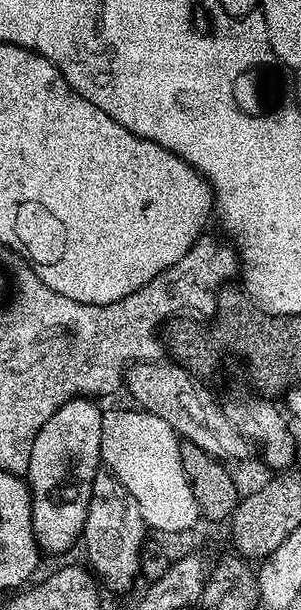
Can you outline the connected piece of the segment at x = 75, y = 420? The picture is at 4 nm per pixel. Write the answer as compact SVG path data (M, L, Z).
M80 395L67 401L37 431L37 439L33 439L33 451L29 455L29 467L25 480L31 490L31 514L33 515L33 531L35 540L39 542L44 554L59 553L62 549L71 549L83 536L85 519L91 502L91 488L96 473L100 472L101 435L104 410L99 407L98 400L87 395Z

